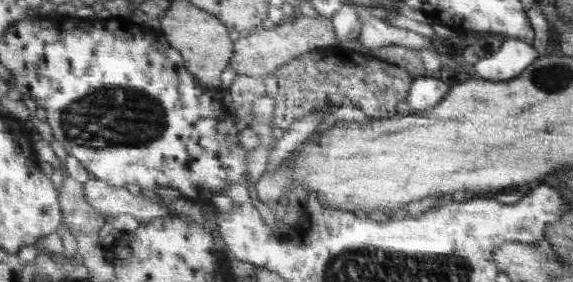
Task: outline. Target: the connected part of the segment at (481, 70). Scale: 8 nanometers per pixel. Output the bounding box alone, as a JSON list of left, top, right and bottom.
[472,38,540,82]

